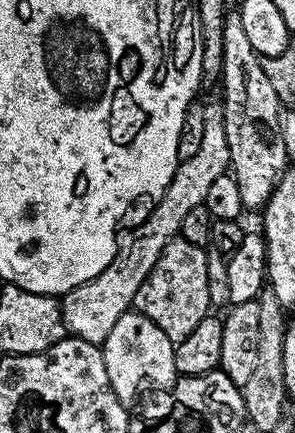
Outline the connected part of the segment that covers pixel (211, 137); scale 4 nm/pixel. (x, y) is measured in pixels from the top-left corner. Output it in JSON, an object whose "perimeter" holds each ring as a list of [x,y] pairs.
{"perimeter":[[[223,102],[204,103],[206,126],[202,132],[202,146],[194,157],[182,159],[176,165],[176,172],[163,195],[155,200],[156,208],[137,225],[128,240],[119,244],[115,257],[90,281],[70,289],[59,300],[64,326],[75,338],[102,345],[110,337],[110,329],[118,317],[122,317],[132,307],[132,299],[138,293],[142,281],[154,269],[162,249],[170,240],[177,238],[182,229],[182,220],[190,209],[202,207],[210,185],[218,177],[226,174],[230,167],[230,145],[226,145],[226,125],[224,124]]]}

